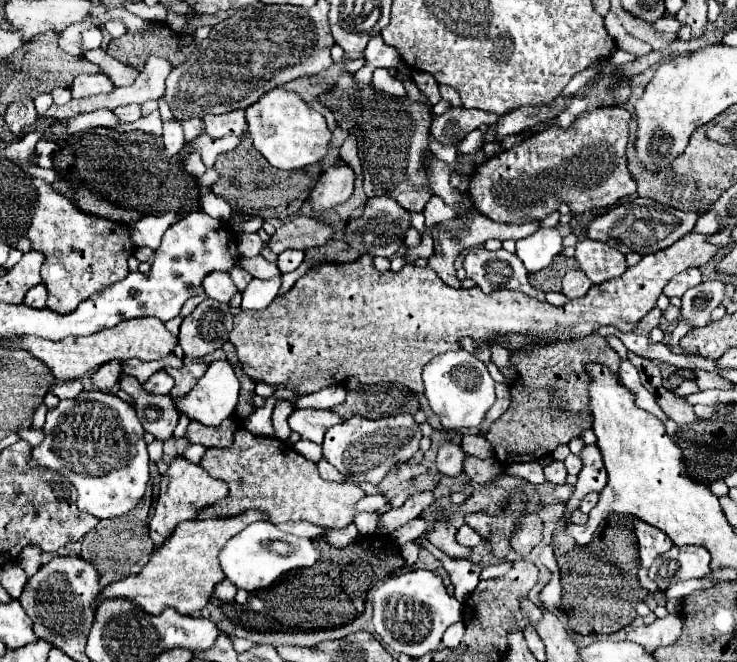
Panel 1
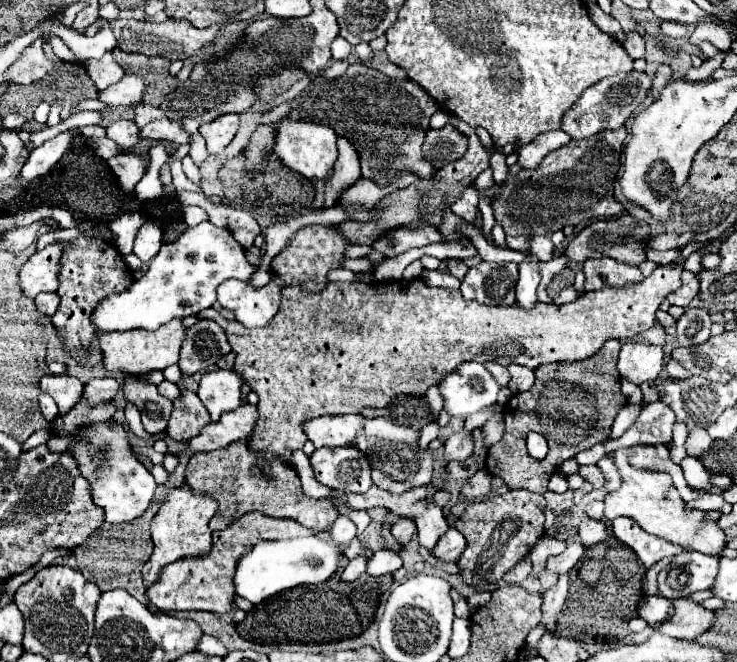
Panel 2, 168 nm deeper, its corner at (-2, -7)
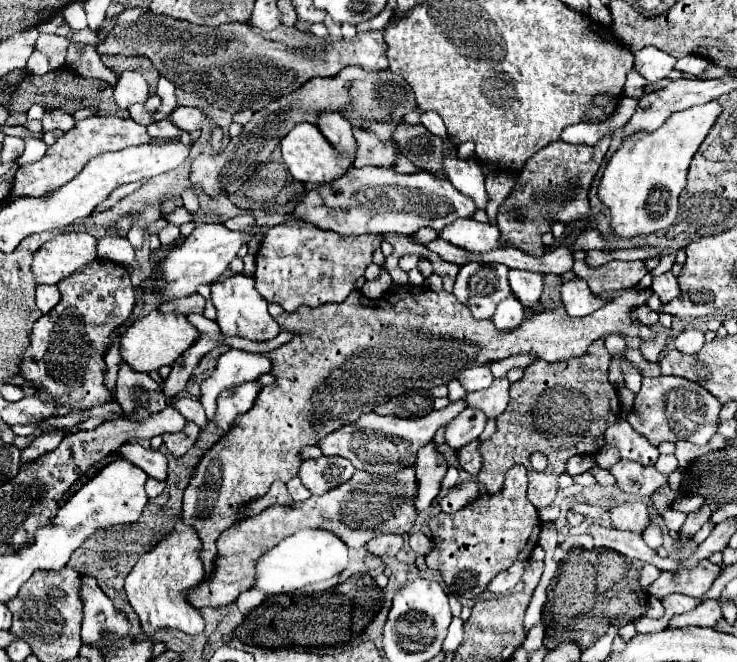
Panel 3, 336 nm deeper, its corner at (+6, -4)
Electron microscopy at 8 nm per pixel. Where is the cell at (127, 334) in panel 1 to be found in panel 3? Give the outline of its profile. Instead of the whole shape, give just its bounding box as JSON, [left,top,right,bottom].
[120,310,200,372]

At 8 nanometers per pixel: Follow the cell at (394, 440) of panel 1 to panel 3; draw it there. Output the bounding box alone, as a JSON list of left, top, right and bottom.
[298,456,354,494]

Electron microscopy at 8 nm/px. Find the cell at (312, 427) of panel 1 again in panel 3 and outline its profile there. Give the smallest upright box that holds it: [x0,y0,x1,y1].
[320,398,468,474]

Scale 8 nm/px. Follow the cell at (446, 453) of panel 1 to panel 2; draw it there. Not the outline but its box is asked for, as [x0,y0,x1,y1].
[444,433,472,461]

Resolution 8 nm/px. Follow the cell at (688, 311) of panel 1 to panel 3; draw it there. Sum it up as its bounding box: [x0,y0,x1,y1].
[674,330,704,354]

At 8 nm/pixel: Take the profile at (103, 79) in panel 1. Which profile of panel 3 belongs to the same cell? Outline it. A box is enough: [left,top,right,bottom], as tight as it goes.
[114,72,148,108]

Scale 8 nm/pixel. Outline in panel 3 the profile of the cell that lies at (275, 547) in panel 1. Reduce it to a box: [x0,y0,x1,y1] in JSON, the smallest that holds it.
[256,530,350,594]

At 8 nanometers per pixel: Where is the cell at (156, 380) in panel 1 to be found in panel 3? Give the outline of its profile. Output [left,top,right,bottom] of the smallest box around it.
[172,396,208,430]

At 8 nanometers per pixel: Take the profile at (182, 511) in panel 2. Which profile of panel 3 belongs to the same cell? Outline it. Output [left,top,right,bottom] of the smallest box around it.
[126,520,204,638]

